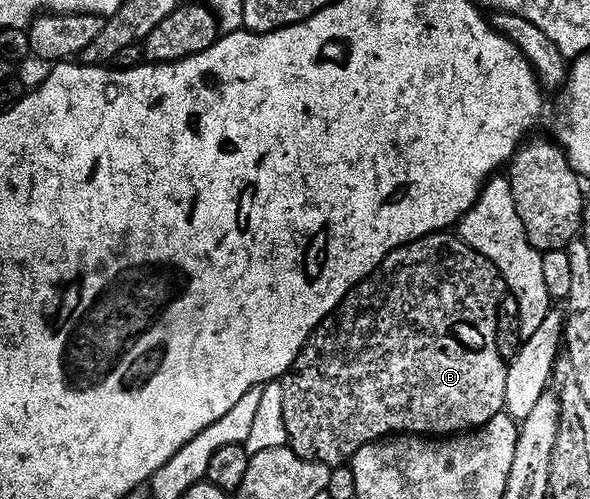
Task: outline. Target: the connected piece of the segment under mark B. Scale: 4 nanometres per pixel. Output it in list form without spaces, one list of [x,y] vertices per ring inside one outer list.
[[[447,231],[437,232],[431,236],[423,236],[413,244],[403,244],[401,248],[395,248],[393,252],[388,253],[380,267],[368,279],[356,285],[340,307],[314,329],[306,346],[300,351],[300,357],[294,361],[288,375],[283,377],[286,430],[292,451],[297,452],[303,460],[316,460],[329,466],[347,465],[359,448],[371,444],[373,440],[383,440],[386,436],[419,434],[443,438],[463,434],[488,424],[490,418],[504,411],[506,402],[508,364],[500,355],[496,341],[500,302],[505,295],[506,285],[499,270],[485,256],[475,252],[465,240],[461,240],[459,235],[449,234]]]

